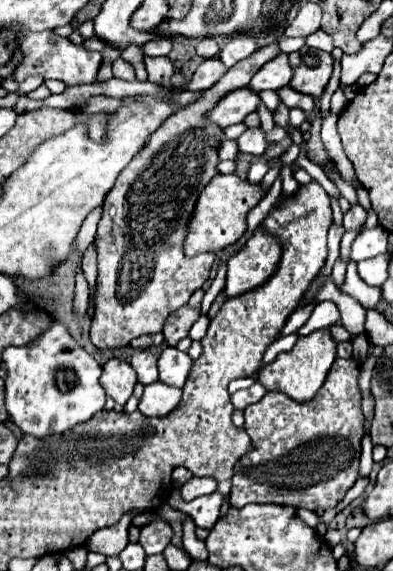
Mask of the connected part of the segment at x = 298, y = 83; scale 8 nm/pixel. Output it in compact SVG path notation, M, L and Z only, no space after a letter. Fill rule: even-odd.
M301 47L289 55L289 63L293 67L293 79L289 85L299 93L319 99L333 73L331 55L325 51Z

